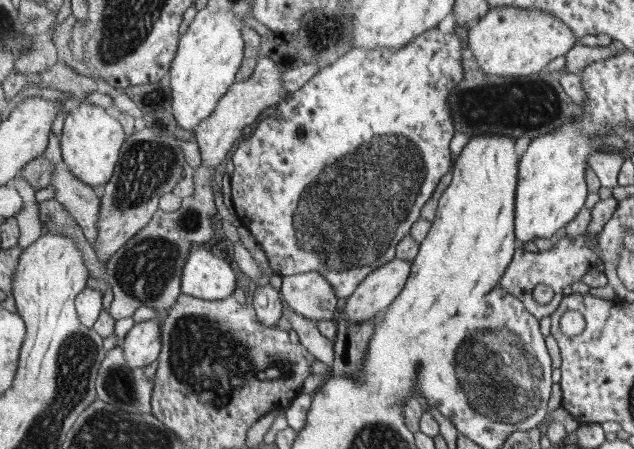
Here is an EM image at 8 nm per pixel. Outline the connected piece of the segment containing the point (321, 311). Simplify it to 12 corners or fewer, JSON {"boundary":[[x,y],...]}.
{"boundary":[[316,272],[282,277],[285,306],[333,320],[338,298]]}

